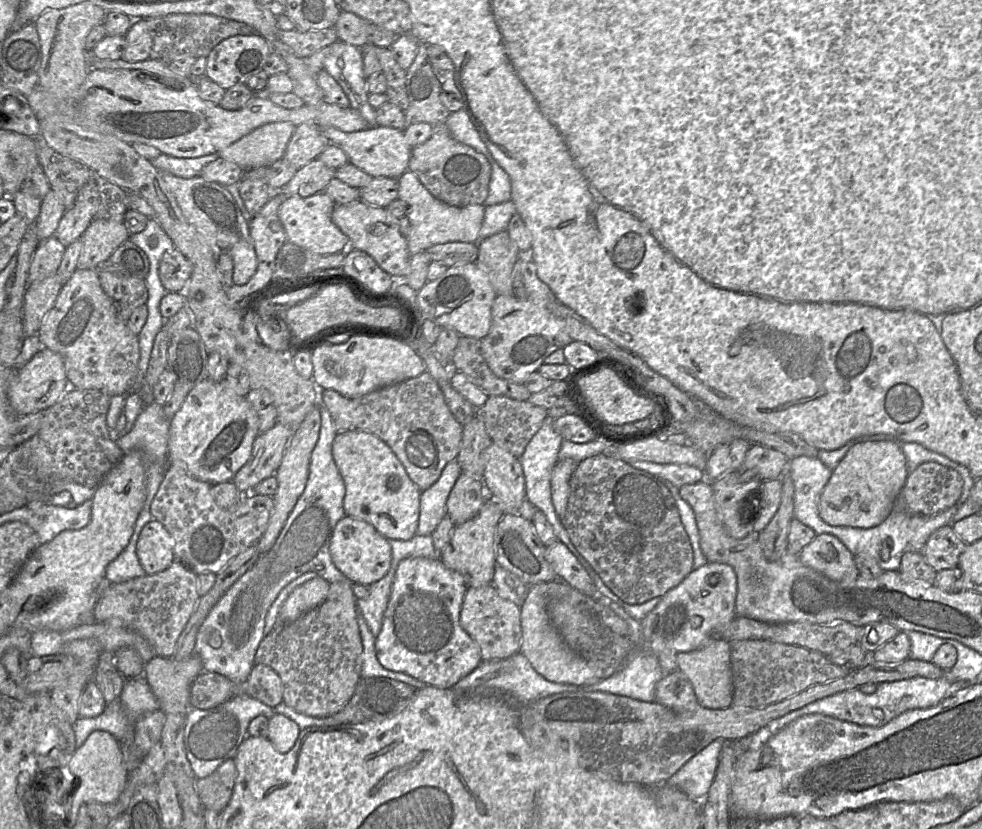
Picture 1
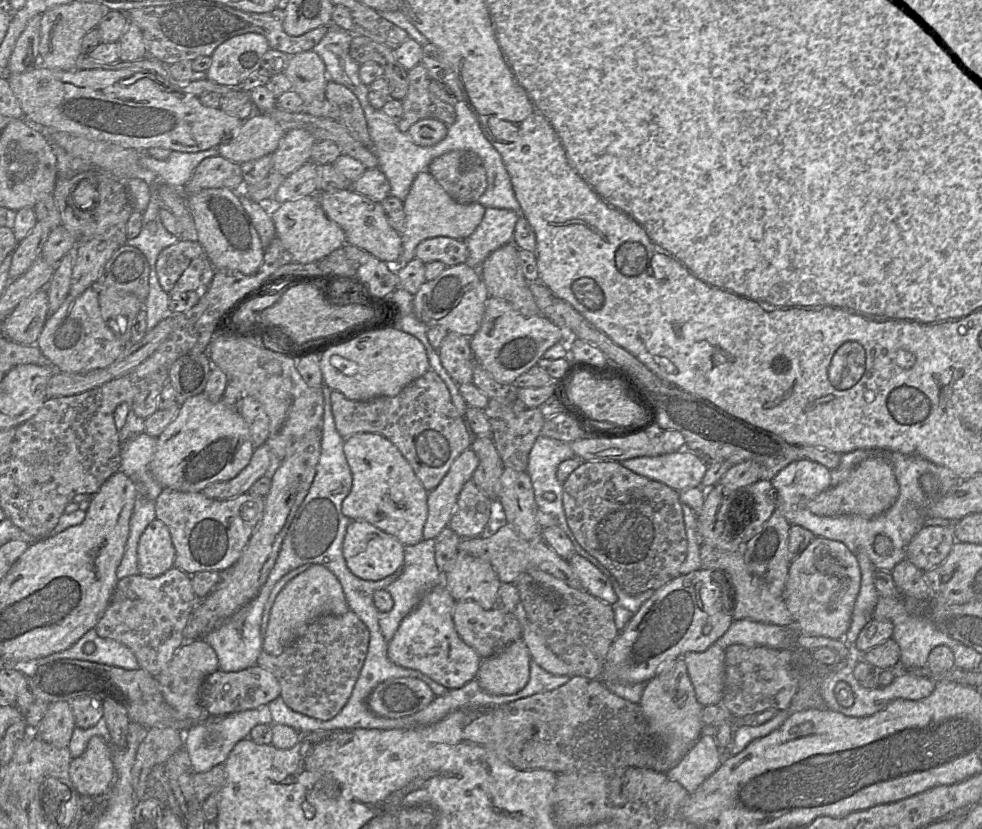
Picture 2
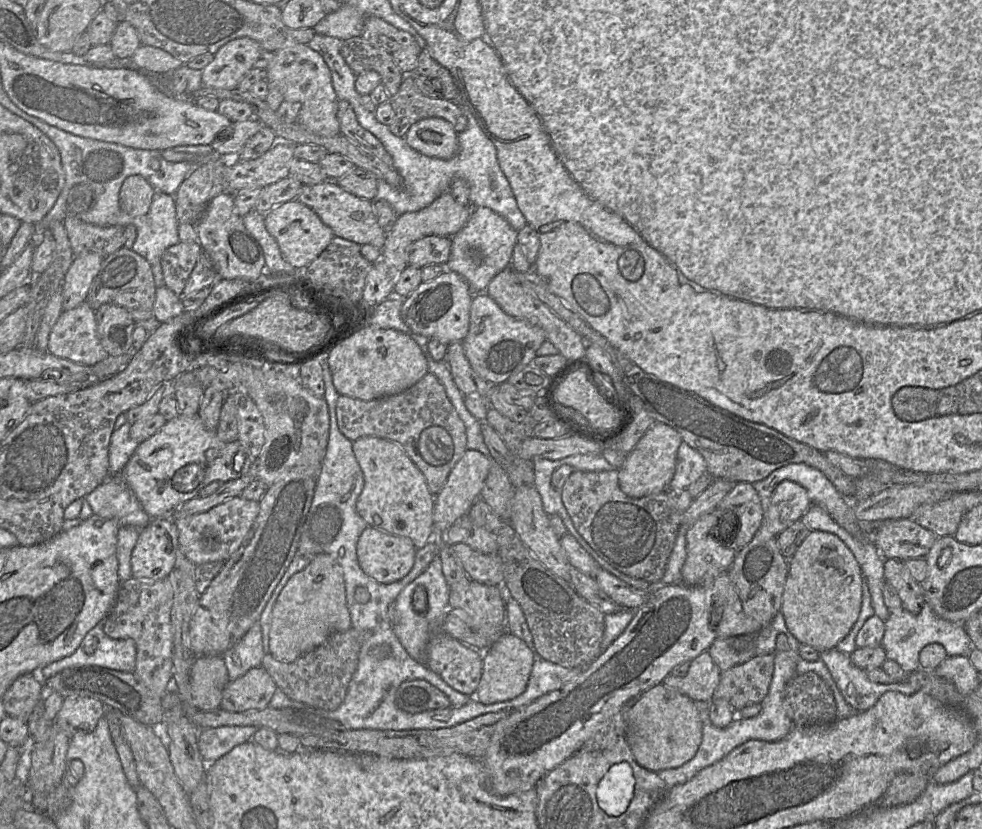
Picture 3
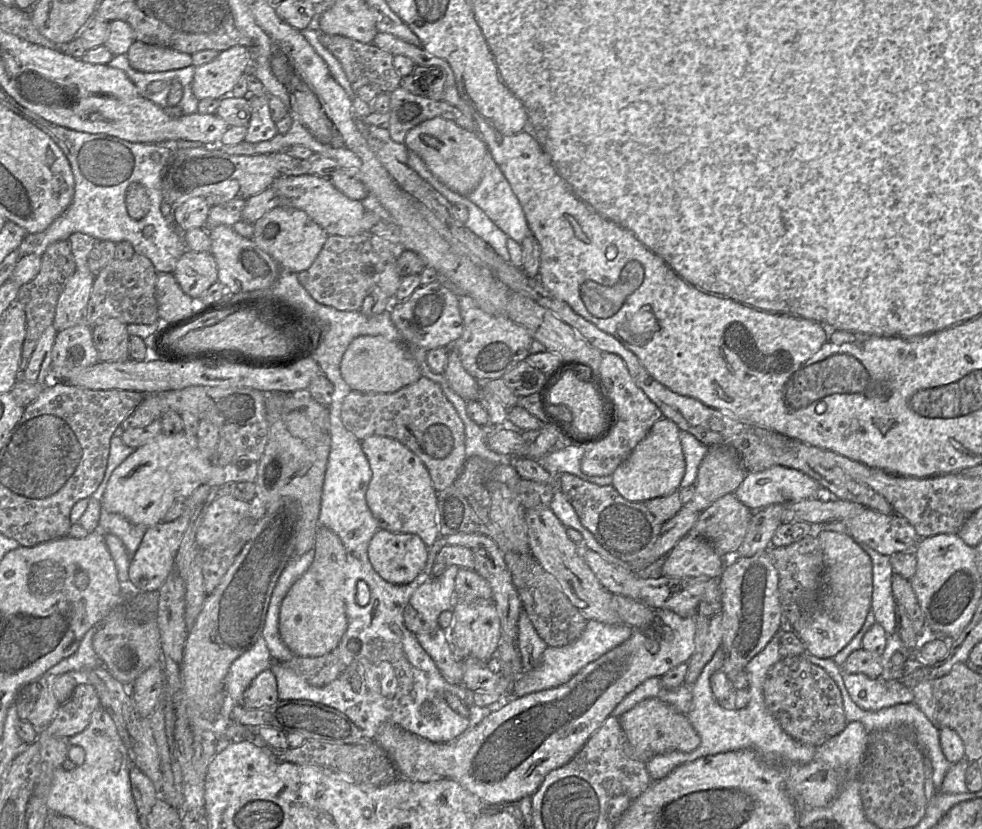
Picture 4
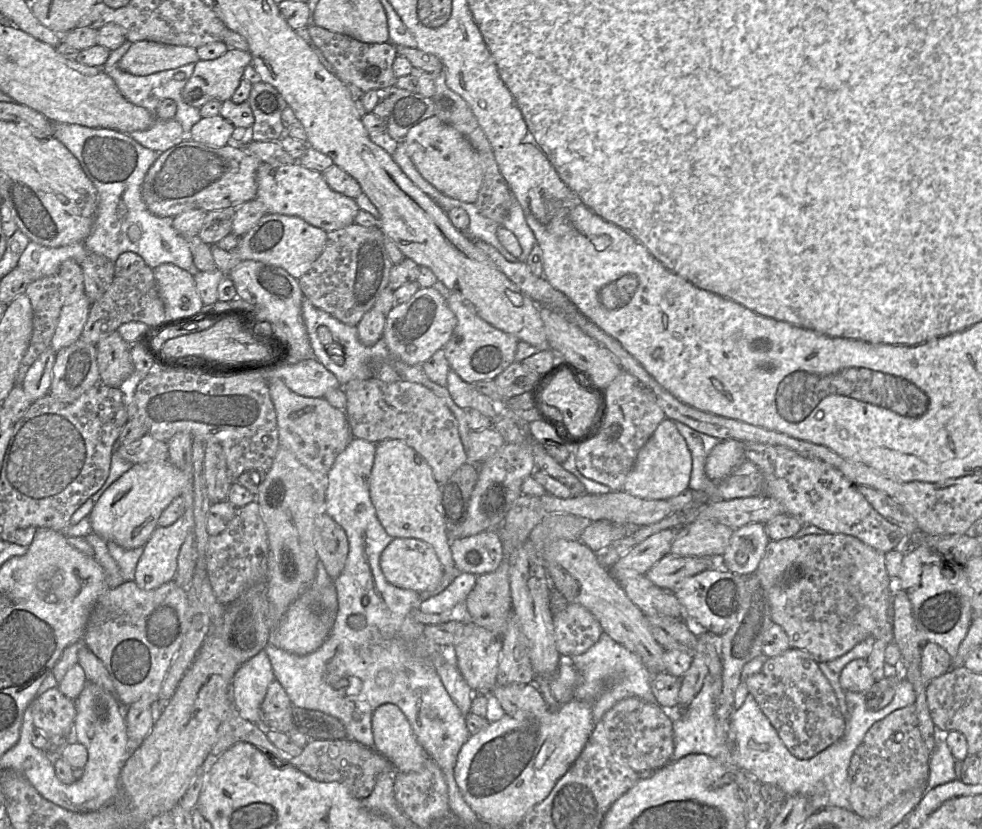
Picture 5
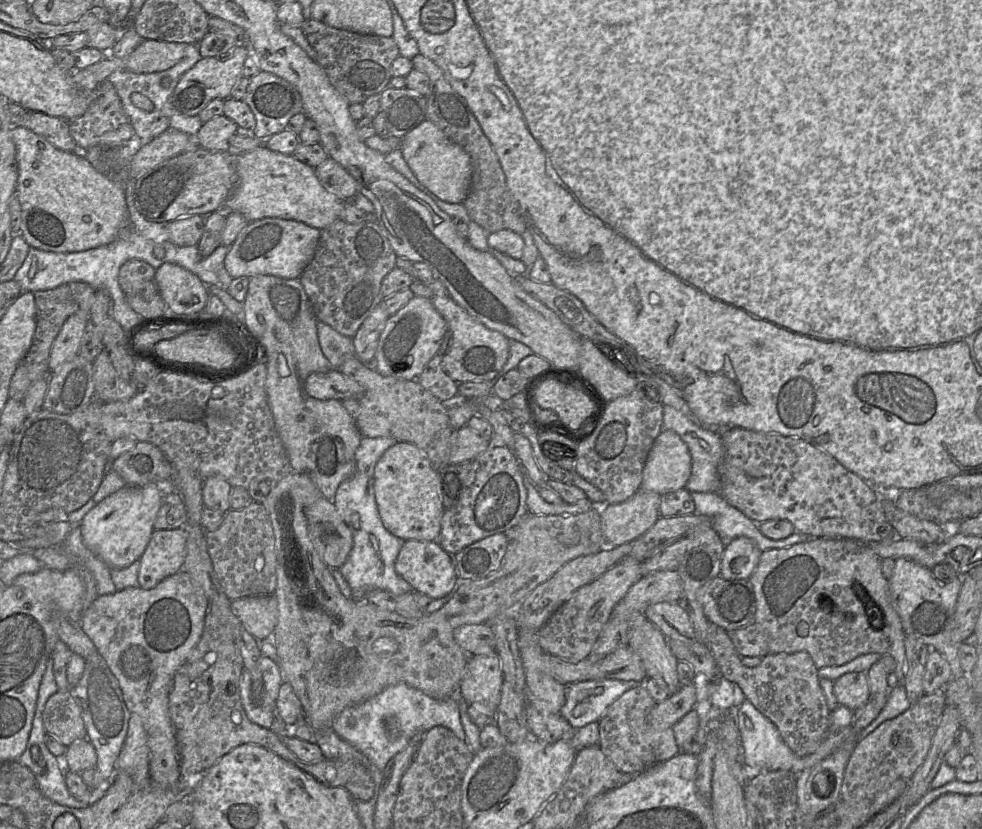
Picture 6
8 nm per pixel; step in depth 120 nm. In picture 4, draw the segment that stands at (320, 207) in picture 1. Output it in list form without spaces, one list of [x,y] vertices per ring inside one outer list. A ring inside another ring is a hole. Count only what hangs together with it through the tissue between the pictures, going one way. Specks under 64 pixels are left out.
[[[277,206],[254,223],[252,240],[260,249],[270,255],[281,269],[298,274],[312,265],[328,236],[327,232],[304,211]]]

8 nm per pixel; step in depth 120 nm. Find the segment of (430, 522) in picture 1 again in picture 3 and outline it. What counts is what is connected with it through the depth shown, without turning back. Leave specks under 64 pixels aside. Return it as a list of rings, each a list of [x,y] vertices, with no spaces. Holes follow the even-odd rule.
[[[467,449],[455,464],[445,484],[434,497],[433,526],[437,535],[445,533],[480,497],[491,463],[490,456],[485,456],[477,450]]]

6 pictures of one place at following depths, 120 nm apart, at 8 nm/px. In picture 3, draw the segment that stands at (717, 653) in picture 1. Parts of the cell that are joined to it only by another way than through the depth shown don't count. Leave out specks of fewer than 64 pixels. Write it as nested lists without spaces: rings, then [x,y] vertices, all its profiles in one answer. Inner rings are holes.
[[[706,650],[692,659],[687,674],[676,677],[670,673],[663,679],[663,684],[674,688],[693,701],[710,702],[718,687],[721,671]]]

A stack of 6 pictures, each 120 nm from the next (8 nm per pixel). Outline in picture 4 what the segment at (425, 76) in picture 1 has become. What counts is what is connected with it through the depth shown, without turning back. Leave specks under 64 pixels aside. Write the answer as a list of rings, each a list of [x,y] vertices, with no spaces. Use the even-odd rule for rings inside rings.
[[[401,86],[390,93],[389,112],[389,133],[398,143],[405,144],[405,137],[410,129],[437,116],[452,120],[468,131],[476,131],[476,123],[472,116],[466,116],[444,100],[415,95]]]

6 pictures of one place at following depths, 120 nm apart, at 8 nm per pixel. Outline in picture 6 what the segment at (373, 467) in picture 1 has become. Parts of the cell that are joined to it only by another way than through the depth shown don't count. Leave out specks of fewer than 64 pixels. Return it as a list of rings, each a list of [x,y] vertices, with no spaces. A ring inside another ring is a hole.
[[[397,441],[378,460],[374,469],[374,494],[381,521],[392,535],[404,541],[437,541],[444,508],[439,471],[414,444]]]

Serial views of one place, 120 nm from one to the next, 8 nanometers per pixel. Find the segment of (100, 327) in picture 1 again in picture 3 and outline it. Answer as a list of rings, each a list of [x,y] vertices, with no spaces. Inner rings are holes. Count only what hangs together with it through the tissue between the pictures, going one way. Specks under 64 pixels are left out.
[[[87,302],[62,312],[50,332],[47,351],[56,357],[88,367],[109,356],[97,332],[95,311]]]

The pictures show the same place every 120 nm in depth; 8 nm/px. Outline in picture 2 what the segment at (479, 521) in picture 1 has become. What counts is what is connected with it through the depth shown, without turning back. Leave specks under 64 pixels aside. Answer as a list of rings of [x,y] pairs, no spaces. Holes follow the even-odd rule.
[[[458,551],[443,584],[456,601],[471,600],[489,610],[499,605],[500,581],[490,563]]]

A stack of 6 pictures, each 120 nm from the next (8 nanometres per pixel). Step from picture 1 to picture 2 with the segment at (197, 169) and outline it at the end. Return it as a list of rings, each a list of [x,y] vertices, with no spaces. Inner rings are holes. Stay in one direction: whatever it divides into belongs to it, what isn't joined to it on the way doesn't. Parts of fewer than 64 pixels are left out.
[[[217,147],[200,152],[171,151],[165,160],[157,160],[141,152],[139,161],[141,166],[155,173],[161,182],[182,189],[203,159],[217,155]]]

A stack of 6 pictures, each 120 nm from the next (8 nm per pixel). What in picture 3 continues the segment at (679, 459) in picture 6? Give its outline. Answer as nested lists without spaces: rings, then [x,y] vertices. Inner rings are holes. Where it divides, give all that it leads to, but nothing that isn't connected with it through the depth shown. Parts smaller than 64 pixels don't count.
[[[655,421],[627,453],[624,463],[618,469],[621,491],[629,497],[641,498],[667,490],[675,471],[677,452],[682,441],[681,435],[674,428]]]

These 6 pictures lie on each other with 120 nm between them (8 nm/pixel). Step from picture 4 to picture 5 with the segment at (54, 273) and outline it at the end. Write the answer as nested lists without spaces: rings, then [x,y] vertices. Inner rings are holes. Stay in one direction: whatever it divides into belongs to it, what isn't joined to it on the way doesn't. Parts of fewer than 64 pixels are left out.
[[[68,259],[60,265],[57,273],[54,275],[39,278],[31,282],[27,287],[25,294],[30,299],[33,310],[33,330],[28,348],[17,371],[15,385],[22,385],[32,364],[43,352],[51,347],[51,341],[56,330],[62,307],[65,304],[76,301],[81,295],[85,294],[82,269],[75,260]]]

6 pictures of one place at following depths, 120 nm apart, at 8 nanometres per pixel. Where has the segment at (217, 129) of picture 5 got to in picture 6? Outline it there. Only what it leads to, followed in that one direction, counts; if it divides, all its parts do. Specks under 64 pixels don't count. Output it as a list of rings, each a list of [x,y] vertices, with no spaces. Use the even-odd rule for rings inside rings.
[[[225,115],[213,117],[203,123],[195,136],[195,143],[209,151],[226,152],[229,139],[236,134],[239,126]]]

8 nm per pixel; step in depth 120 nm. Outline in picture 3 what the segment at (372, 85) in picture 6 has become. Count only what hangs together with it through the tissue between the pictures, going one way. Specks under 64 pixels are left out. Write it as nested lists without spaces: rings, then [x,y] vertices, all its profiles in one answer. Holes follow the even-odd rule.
[[[356,36],[342,40],[341,55],[355,75],[376,71],[389,96],[392,98],[396,95],[404,73],[397,67],[390,53]]]

